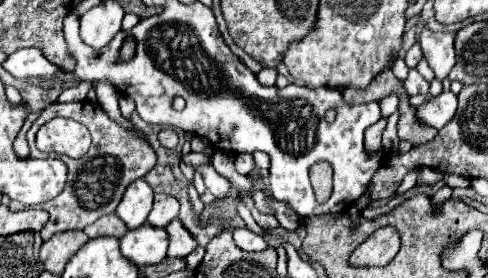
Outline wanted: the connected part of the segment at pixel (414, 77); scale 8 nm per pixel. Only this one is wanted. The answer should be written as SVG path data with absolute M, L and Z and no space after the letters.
M414 68L414 70L408 72L408 78L404 80L404 88L406 88L406 94L408 96L414 96L414 94L426 94L428 88L430 88L430 84Z

